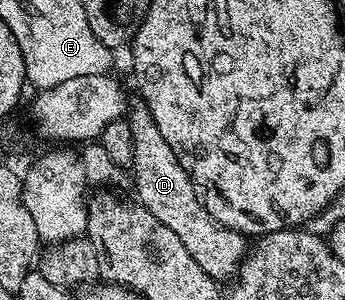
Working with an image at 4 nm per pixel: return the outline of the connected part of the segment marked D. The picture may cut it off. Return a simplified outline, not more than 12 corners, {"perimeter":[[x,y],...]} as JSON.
{"perimeter":[[149,107],[125,114],[137,204],[219,283],[247,238],[223,229]]}

